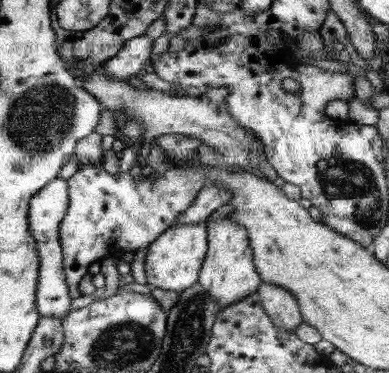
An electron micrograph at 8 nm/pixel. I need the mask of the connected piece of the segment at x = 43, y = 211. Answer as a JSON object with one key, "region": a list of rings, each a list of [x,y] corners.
{"region":[[[54,179],[30,199],[28,207],[29,230],[35,239],[40,260],[35,306],[40,317],[62,319],[70,311],[72,296],[63,271],[63,251],[60,243],[59,225],[66,216],[69,205],[68,183],[66,179]]]}

